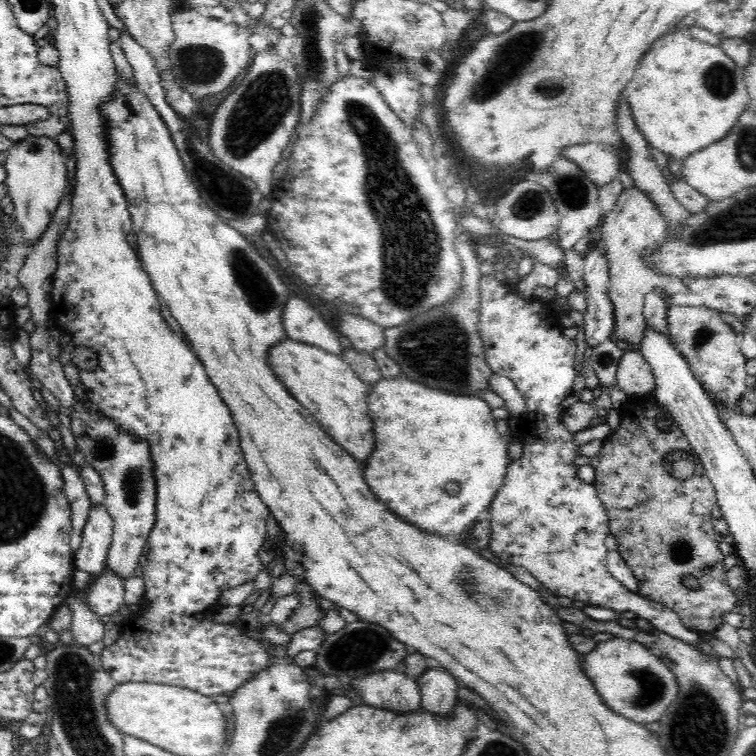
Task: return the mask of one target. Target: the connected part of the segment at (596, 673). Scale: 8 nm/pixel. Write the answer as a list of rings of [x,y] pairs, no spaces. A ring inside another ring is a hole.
[[[614,636],[610,640],[604,640],[596,644],[592,652],[582,658],[582,669],[592,679],[596,691],[602,697],[604,704],[616,713],[630,718],[632,722],[658,722],[666,708],[676,700],[678,696],[678,679],[657,656],[654,656],[643,644],[634,640],[624,640]]]

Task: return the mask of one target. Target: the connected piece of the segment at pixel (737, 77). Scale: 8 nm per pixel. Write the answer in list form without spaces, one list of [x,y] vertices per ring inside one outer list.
[[[682,30],[668,32],[652,43],[626,92],[648,146],[681,163],[689,154],[726,137],[750,102],[744,70],[720,45],[701,42]]]

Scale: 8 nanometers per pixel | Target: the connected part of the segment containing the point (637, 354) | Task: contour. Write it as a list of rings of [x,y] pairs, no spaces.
[[[626,350],[616,372],[618,385],[632,397],[649,398],[655,394],[652,367],[640,350]]]

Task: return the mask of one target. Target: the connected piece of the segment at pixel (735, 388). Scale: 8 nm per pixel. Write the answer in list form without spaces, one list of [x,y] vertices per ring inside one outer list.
[[[671,306],[667,311],[666,321],[676,348],[711,400],[715,398],[717,402],[740,411],[740,400],[746,392],[747,358],[738,345],[734,328],[726,324],[720,314],[720,311],[704,306]]]

